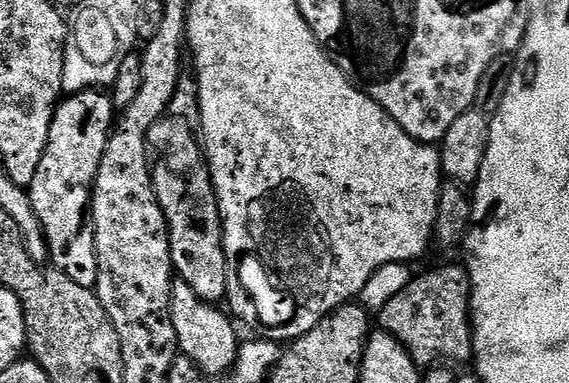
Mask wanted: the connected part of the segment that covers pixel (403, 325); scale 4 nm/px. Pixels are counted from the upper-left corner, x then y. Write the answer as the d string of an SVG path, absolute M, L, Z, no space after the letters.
M462 263L431 268L424 276L415 276L400 292L395 292L383 304L377 324L384 332L403 343L403 349L420 366L435 366L440 362L463 364L472 359L475 347L471 341L471 279Z

